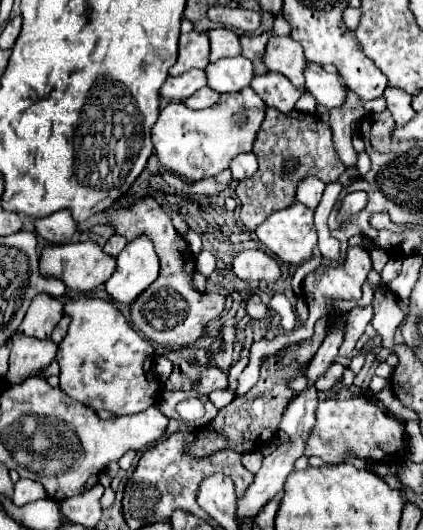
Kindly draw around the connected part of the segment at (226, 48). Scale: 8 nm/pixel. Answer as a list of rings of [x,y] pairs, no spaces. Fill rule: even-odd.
[[[217,28],[217,30],[209,30],[209,38],[211,38],[211,62],[217,62],[219,58],[225,56],[241,54],[241,42],[237,32],[227,28]]]

